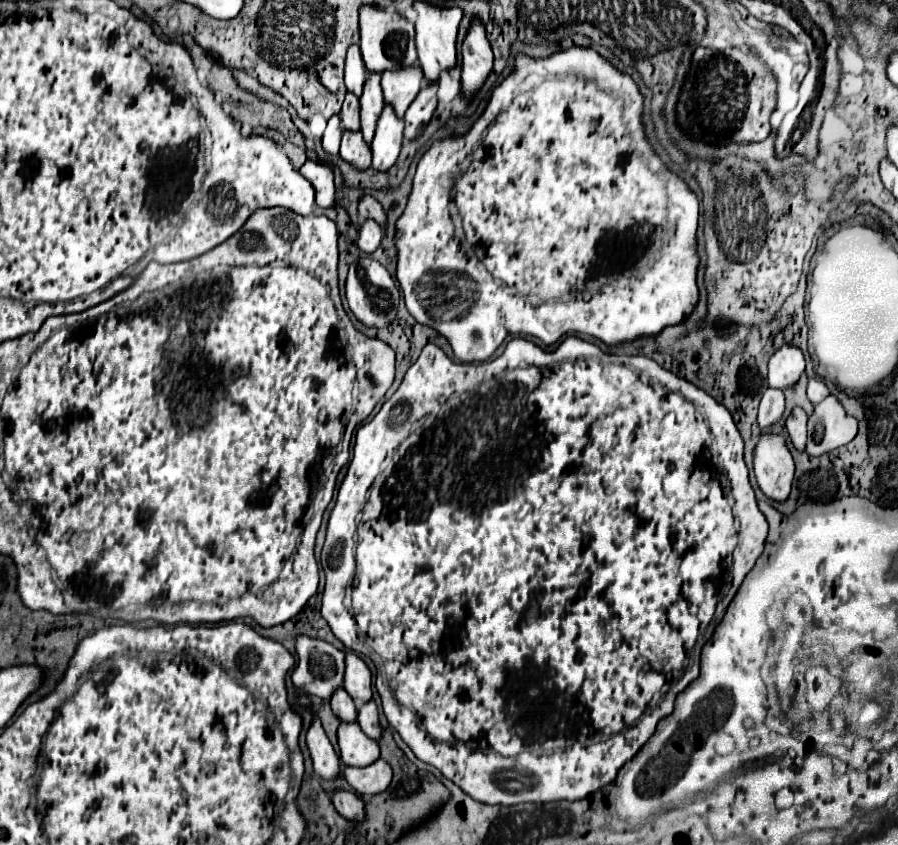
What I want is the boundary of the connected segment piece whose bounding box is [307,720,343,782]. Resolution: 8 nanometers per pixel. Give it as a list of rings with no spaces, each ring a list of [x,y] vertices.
[[[315,720],[313,726],[309,728],[307,732],[307,746],[311,750],[311,758],[313,758],[313,766],[315,766],[315,774],[329,782],[329,780],[339,780],[343,778],[343,772],[341,772],[341,762],[339,762],[339,756],[335,754],[329,738],[325,736],[323,728],[321,728],[321,722]]]

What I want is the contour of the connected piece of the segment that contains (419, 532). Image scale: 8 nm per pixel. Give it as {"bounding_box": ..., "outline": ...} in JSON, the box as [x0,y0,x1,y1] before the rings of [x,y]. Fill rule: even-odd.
{"bounding_box":[321,338,767,806],"outline":[[[513,338],[499,358],[479,362],[479,364],[455,364],[453,360],[449,360],[449,356],[441,348],[437,348],[435,344],[427,344],[423,348],[421,356],[417,358],[417,362],[405,374],[399,390],[381,406],[381,410],[375,414],[375,418],[371,422],[363,424],[357,432],[353,460],[349,462],[347,476],[341,482],[335,508],[331,510],[329,524],[327,524],[327,538],[325,538],[325,546],[321,552],[321,566],[323,566],[325,578],[327,578],[325,592],[323,592],[321,616],[329,624],[335,638],[339,638],[349,650],[353,650],[357,654],[365,654],[373,660],[373,664],[377,666],[377,690],[381,694],[383,712],[385,712],[389,724],[401,734],[401,738],[407,742],[407,746],[415,752],[415,756],[419,760],[441,770],[443,776],[447,776],[463,792],[467,792],[471,798],[475,798],[477,802],[483,802],[483,804],[513,806],[513,804],[521,804],[521,802],[555,802],[555,800],[573,802],[573,800],[583,800],[589,794],[603,788],[605,784],[609,784],[617,776],[619,768],[625,762],[629,762],[639,752],[639,748],[643,748],[643,744],[653,736],[659,720],[663,720],[665,716],[669,716],[673,712],[675,694],[681,692],[681,688],[675,688],[675,684],[685,676],[685,672],[691,664],[689,662],[691,648],[695,646],[697,638],[705,632],[705,628],[713,620],[717,602],[721,602],[727,594],[729,594],[729,600],[737,594],[739,586],[743,584],[743,578],[751,572],[751,568],[757,564],[759,556],[763,554],[765,538],[767,538],[767,520],[759,512],[755,492],[749,484],[749,472],[747,472],[745,458],[743,458],[743,438],[733,422],[733,416],[719,402],[715,402],[707,392],[703,392],[697,386],[693,386],[691,382],[681,380],[679,376],[659,368],[657,362],[653,362],[645,356],[605,354],[599,346],[595,346],[593,342],[585,342],[581,338],[565,338],[559,344],[559,348],[553,352],[543,352],[537,344],[533,344],[525,338]],[[727,480],[731,484],[731,496],[735,500],[733,512],[727,502],[727,490],[725,490]],[[733,514],[739,524],[739,544],[737,544],[737,530],[735,530]]]}

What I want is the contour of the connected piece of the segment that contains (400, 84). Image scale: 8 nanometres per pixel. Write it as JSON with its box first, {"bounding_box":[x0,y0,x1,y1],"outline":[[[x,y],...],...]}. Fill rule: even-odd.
{"bounding_box":[381,66,423,118],"outline":[[[419,66],[401,68],[397,72],[385,72],[381,78],[381,88],[385,102],[397,112],[397,116],[403,118],[405,108],[415,100],[417,92],[421,90],[423,76]]]}

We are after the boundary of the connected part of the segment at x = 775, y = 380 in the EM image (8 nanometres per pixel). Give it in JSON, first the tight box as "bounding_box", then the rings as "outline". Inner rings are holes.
{"bounding_box":[769,346,805,390],"outline":[[[783,346],[769,360],[769,386],[791,390],[805,372],[805,356],[795,346]]]}

